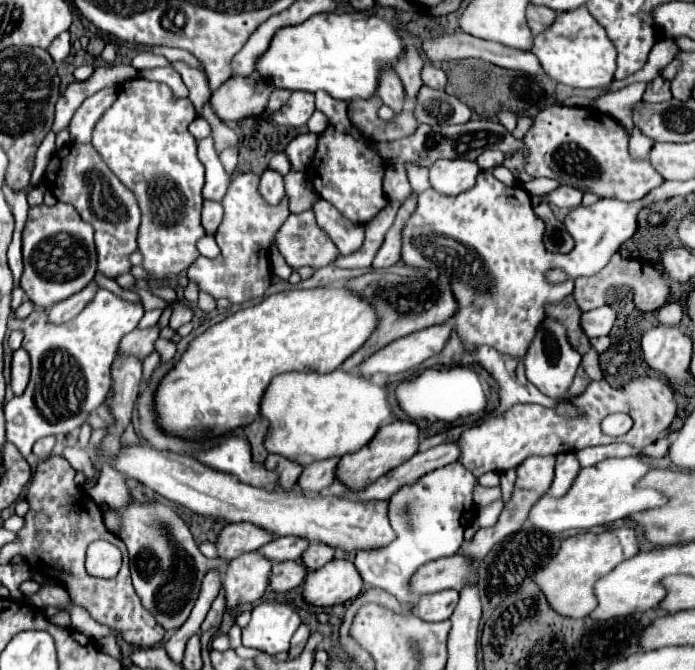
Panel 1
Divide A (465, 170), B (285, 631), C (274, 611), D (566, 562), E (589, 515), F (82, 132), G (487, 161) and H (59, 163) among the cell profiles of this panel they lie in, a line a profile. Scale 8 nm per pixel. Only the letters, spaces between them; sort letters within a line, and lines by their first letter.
A
B C
D
E
F
G
H

